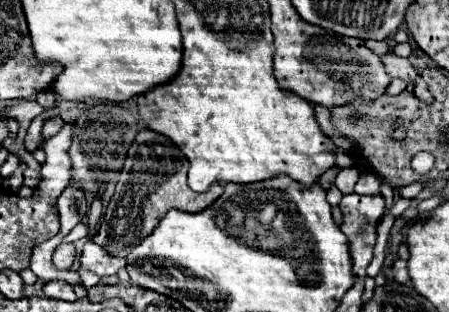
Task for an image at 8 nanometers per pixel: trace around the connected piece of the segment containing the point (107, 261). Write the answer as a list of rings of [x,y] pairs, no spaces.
[[[88,240],[82,248],[82,254],[80,254],[80,266],[98,274],[98,276],[110,276],[110,274],[116,274],[120,268],[126,266],[126,258],[110,256],[98,244]]]

